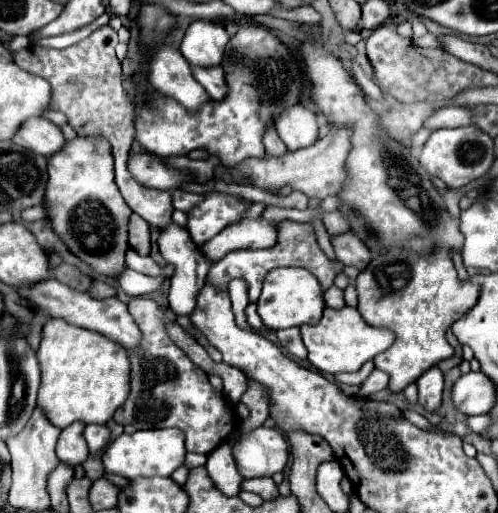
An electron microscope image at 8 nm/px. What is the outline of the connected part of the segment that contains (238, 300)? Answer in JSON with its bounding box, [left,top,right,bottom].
[229,281,253,331]

